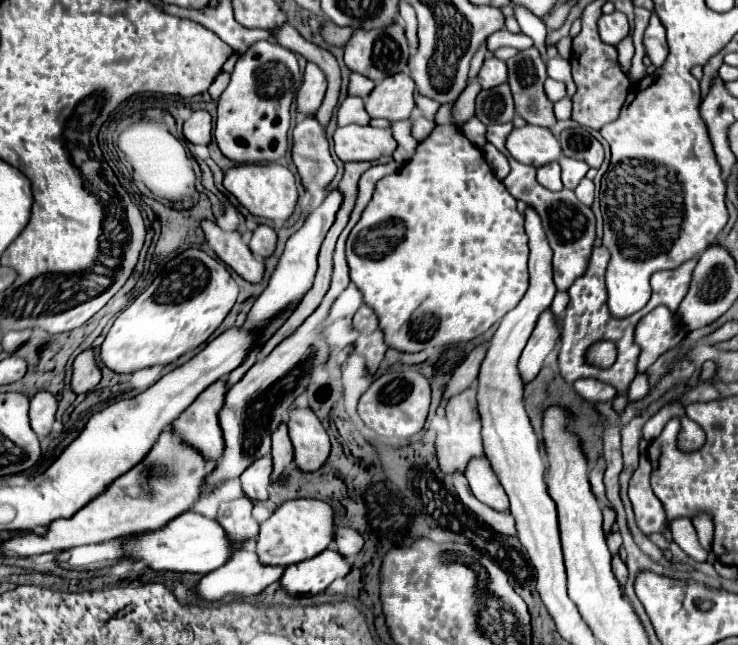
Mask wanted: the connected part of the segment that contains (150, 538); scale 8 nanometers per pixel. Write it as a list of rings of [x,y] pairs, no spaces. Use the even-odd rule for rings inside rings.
[[[186,511],[172,519],[166,527],[150,531],[138,537],[128,537],[122,543],[128,549],[128,557],[144,561],[156,571],[188,571],[188,573],[210,573],[232,557],[232,553],[244,549],[246,543],[232,543],[216,519],[206,519],[200,513]]]

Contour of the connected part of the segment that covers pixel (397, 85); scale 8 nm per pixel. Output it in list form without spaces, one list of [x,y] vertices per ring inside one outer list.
[[[396,73],[374,87],[366,99],[366,111],[370,117],[384,117],[388,121],[408,119],[414,109],[414,95],[416,87],[412,77]]]

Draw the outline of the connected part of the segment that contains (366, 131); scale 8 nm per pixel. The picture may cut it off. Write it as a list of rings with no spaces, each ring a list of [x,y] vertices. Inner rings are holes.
[[[346,125],[334,133],[334,151],[340,161],[376,161],[382,155],[392,155],[396,141],[390,129]]]

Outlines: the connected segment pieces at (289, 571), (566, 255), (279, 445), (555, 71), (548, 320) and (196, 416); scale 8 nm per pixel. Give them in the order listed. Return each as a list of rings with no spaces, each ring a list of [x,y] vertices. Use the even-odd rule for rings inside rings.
[[[326,549],[324,553],[300,561],[296,565],[288,565],[280,583],[288,593],[300,593],[300,595],[316,595],[324,591],[334,579],[346,577],[350,573],[352,565],[336,551]]]
[[[516,159],[510,161],[510,175],[504,179],[506,189],[514,199],[524,201],[526,205],[534,207],[534,211],[542,219],[542,227],[546,231],[548,243],[552,247],[552,267],[554,267],[554,283],[558,291],[566,291],[580,275],[586,273],[588,261],[592,255],[594,239],[596,239],[596,217],[590,207],[576,201],[574,191],[562,189],[562,191],[548,191],[536,181],[536,169],[530,165],[522,165]]]
[[[282,423],[276,429],[276,433],[272,433],[272,459],[274,459],[274,477],[278,479],[284,475],[284,467],[294,459],[294,447],[290,443],[286,423]]]
[[[556,57],[556,59],[548,59],[548,75],[554,77],[554,79],[560,79],[566,83],[568,87],[568,97],[574,97],[576,93],[576,85],[570,77],[570,63],[562,57]]]
[[[550,309],[540,313],[538,323],[536,323],[536,327],[534,327],[534,331],[528,339],[528,345],[522,351],[520,363],[518,363],[518,369],[520,369],[520,375],[522,375],[524,383],[532,381],[538,375],[544,359],[558,345],[560,329],[562,329],[562,325],[560,325],[560,321],[556,321],[556,317]]]
[[[226,379],[216,381],[216,385],[200,393],[200,397],[196,397],[196,401],[172,423],[178,437],[194,445],[208,461],[218,461],[224,453],[218,413],[224,405],[226,391]]]

